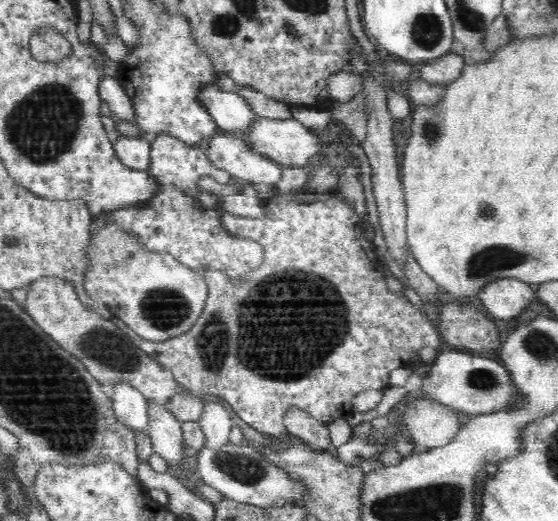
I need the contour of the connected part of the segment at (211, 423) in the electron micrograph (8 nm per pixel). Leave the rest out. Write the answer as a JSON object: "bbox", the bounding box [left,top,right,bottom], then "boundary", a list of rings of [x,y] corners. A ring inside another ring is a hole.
{"bbox":[198,402,232,449],"boundary":[[[208,402],[198,422],[207,438],[206,448],[218,449],[228,442],[232,422],[224,406],[218,402]]]}

